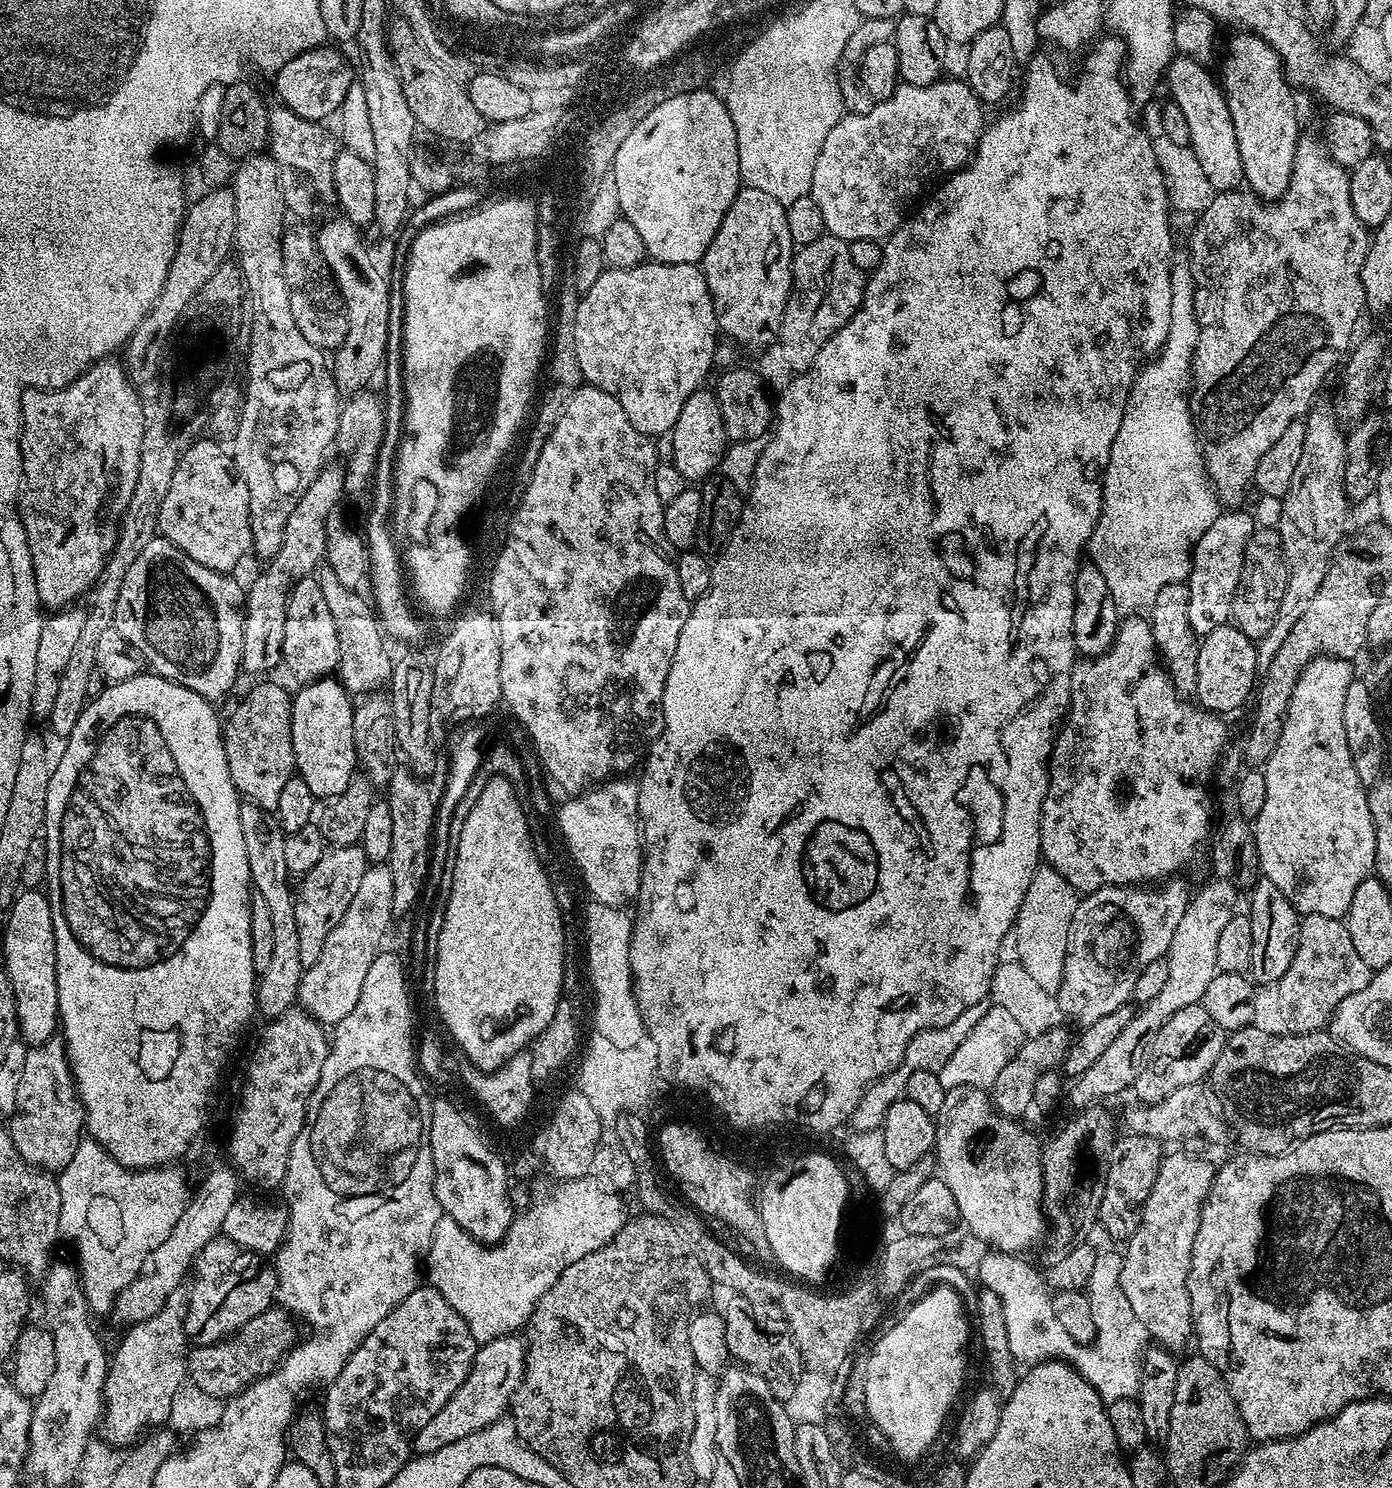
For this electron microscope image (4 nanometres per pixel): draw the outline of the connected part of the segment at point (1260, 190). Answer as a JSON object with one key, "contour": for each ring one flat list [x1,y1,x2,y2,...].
{"contour":[[1237,31,1236,36,1228,40,1228,49,1224,52,1224,65,1218,71,1218,79,1224,90,1226,106,1230,106,1230,118,1234,122,1234,134,1238,138,1238,154,1242,154,1244,184,1261,200,1278,200,1288,189,1290,174,1294,170,1294,150,1300,141,1302,129,1296,117,1294,89,1284,76,1284,67,1280,64,1276,51,1262,38,1252,32]]}

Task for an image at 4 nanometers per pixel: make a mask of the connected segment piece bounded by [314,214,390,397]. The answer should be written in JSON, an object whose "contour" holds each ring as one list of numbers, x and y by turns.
{"contour":[[335,214,320,229,315,229,314,237,316,244,320,247,322,258,329,267,332,277,335,280,337,290,344,300,345,314,348,316,346,336,340,345,335,348,334,367,332,377,336,380,336,389,345,397,354,396,357,392,363,392,369,387,372,375,381,371,384,364,384,352,387,350,387,328,390,326,390,298,388,297,388,282,385,273,376,269,364,240,360,237,361,229,350,223,342,214]]}

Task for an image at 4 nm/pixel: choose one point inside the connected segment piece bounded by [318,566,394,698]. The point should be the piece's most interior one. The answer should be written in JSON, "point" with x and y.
{"point":[364,665]}

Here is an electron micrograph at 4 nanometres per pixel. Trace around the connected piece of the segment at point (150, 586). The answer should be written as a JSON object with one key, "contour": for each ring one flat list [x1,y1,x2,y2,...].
{"contour":[[151,540,138,554,134,566,126,573,126,582,116,603,115,628,122,638,134,646,144,656,145,665,155,675,173,680,175,684,194,690,203,700,217,702,236,684,236,675,242,672,242,638,244,637,244,597,245,589,240,588,231,575,215,572,202,562,194,562,178,546,168,540]]}

